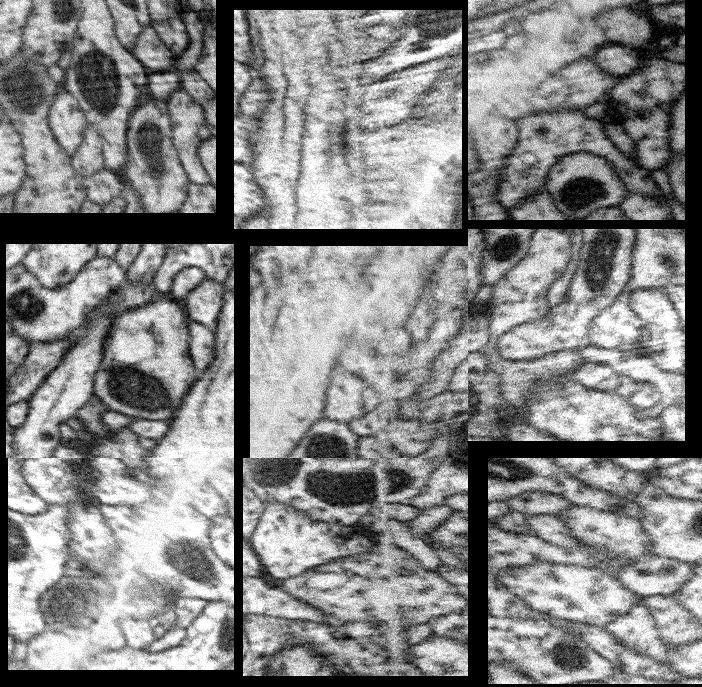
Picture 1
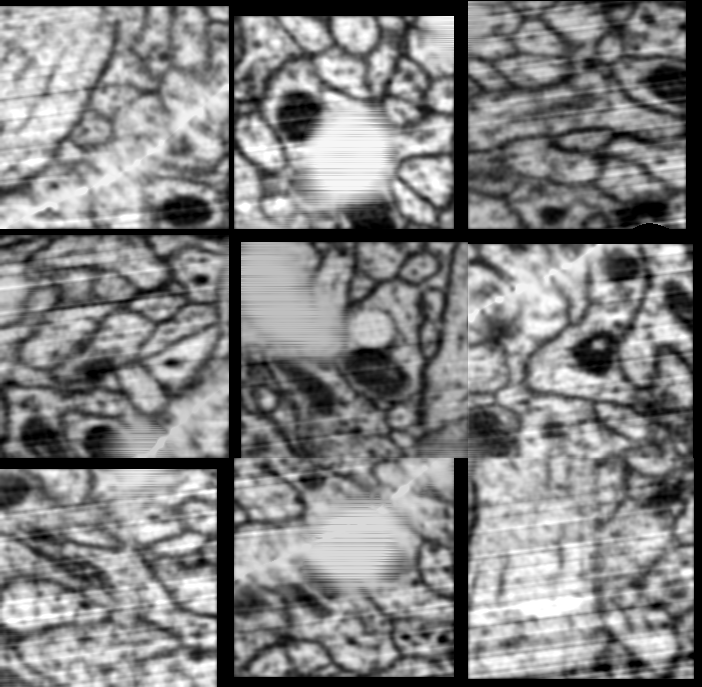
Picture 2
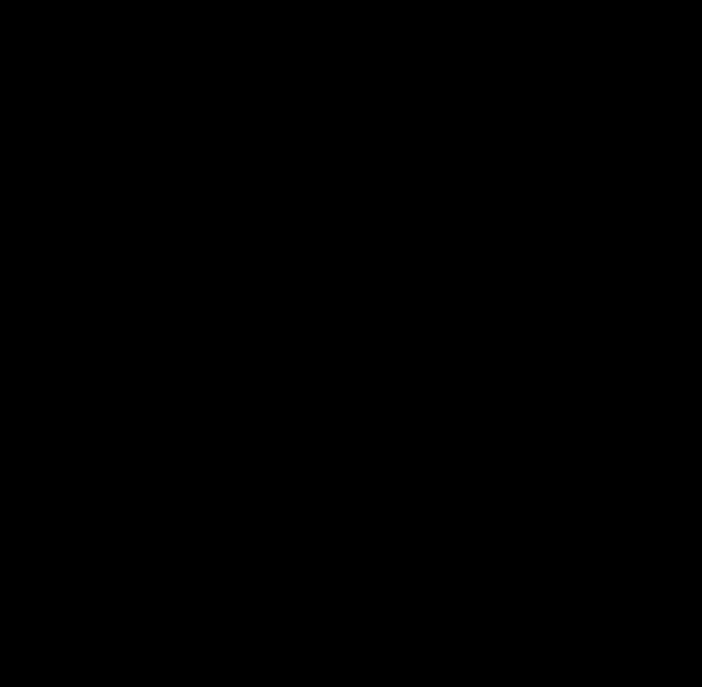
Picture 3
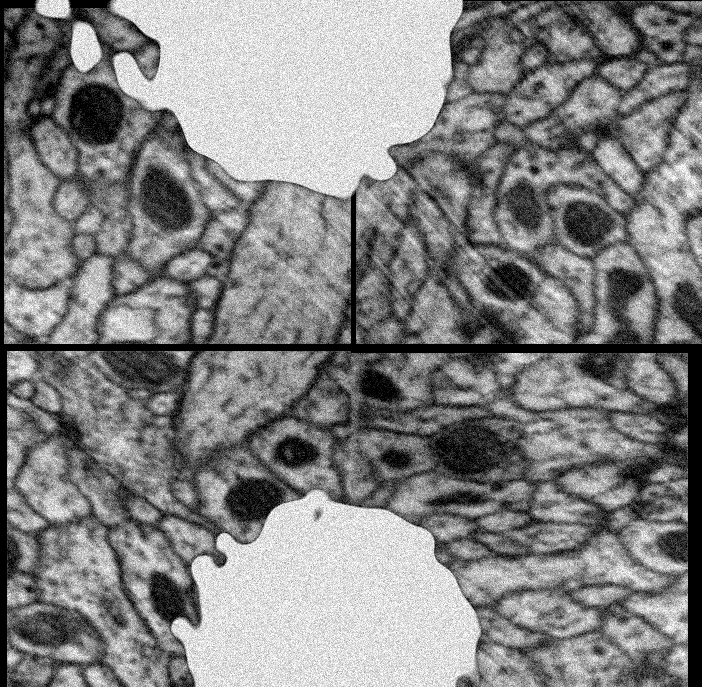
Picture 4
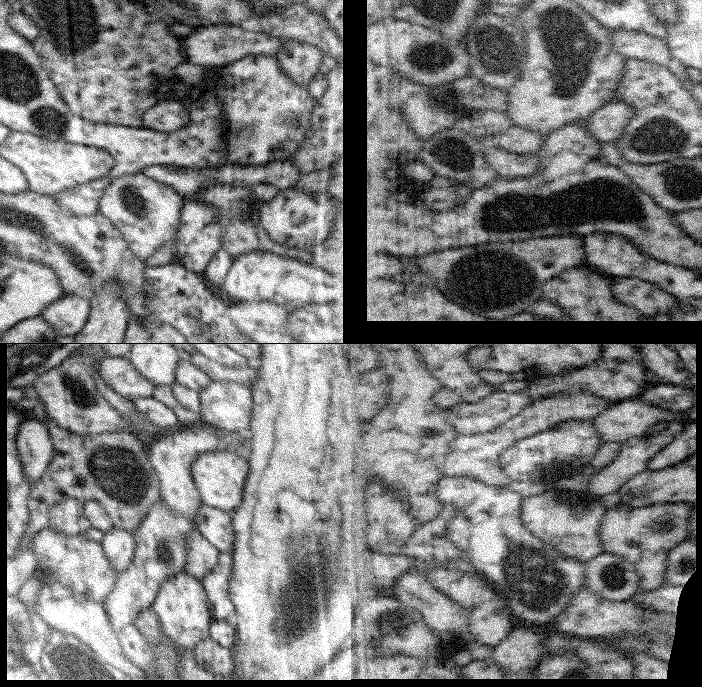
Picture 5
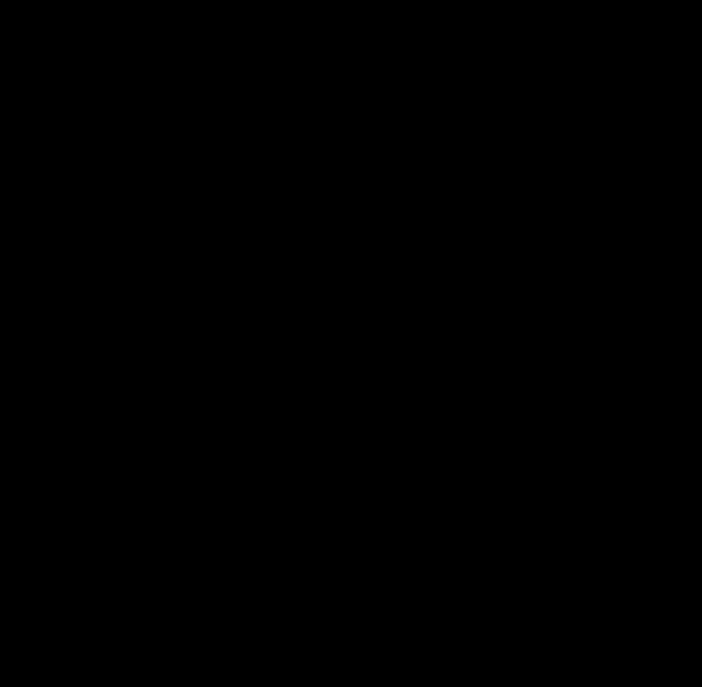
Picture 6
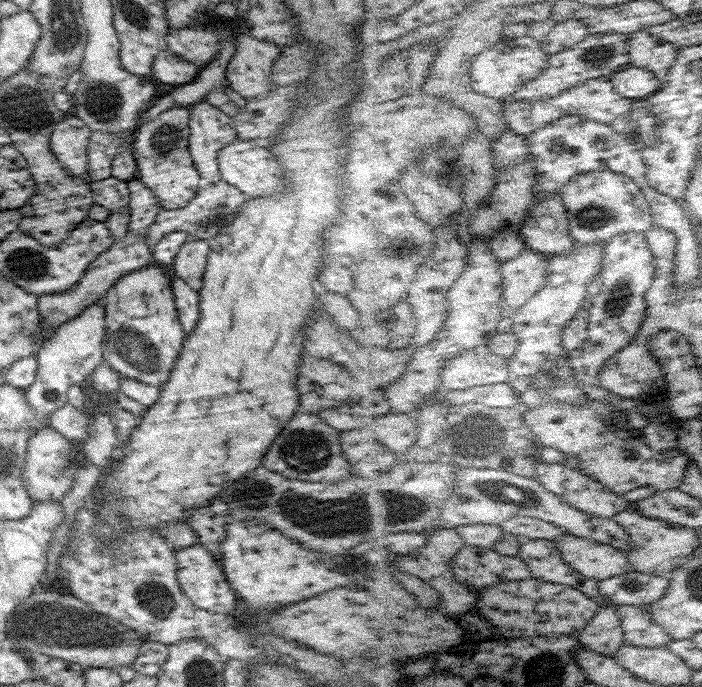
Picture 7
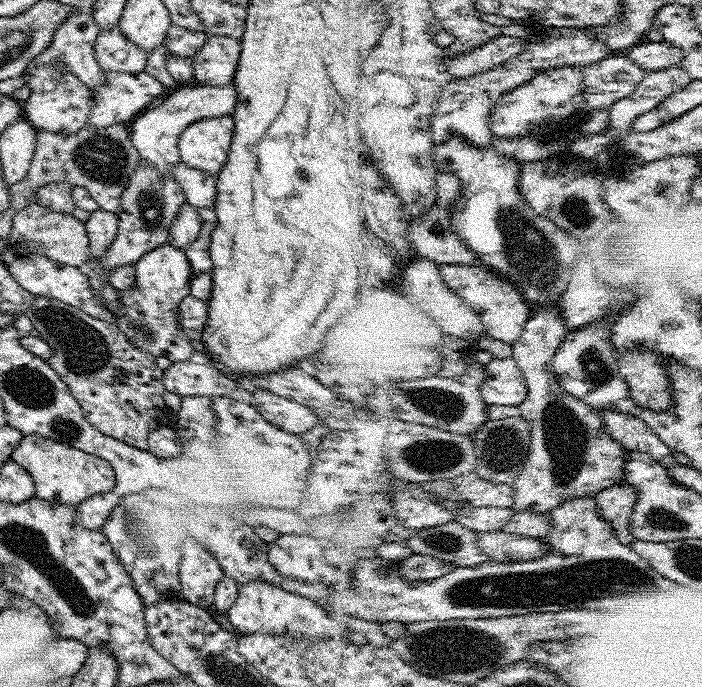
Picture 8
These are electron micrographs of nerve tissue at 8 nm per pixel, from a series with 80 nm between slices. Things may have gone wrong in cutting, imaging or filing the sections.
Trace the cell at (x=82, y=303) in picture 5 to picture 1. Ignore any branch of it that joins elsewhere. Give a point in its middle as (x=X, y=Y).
(x=135, y=633)

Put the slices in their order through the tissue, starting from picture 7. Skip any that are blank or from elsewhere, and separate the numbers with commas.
7, 1, 4, 2, 8, 5

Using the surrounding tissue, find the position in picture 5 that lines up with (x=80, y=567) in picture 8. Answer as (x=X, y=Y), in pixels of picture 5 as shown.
(x=82, y=240)

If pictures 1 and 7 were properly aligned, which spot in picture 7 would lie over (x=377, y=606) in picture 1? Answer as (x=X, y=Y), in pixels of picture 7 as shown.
(x=366, y=650)

